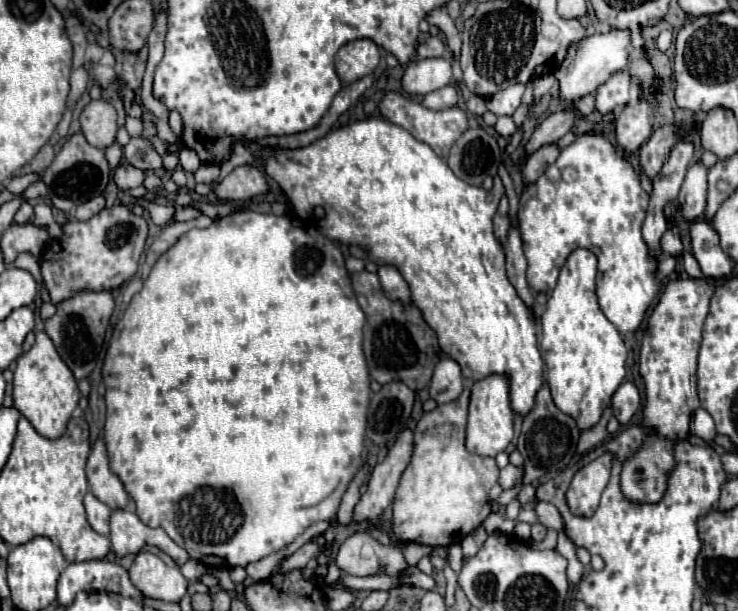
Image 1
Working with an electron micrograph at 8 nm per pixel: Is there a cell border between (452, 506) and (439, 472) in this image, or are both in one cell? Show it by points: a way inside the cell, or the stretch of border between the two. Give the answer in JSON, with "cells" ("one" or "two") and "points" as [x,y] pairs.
{"cells":"one","points":[[441,488]]}

